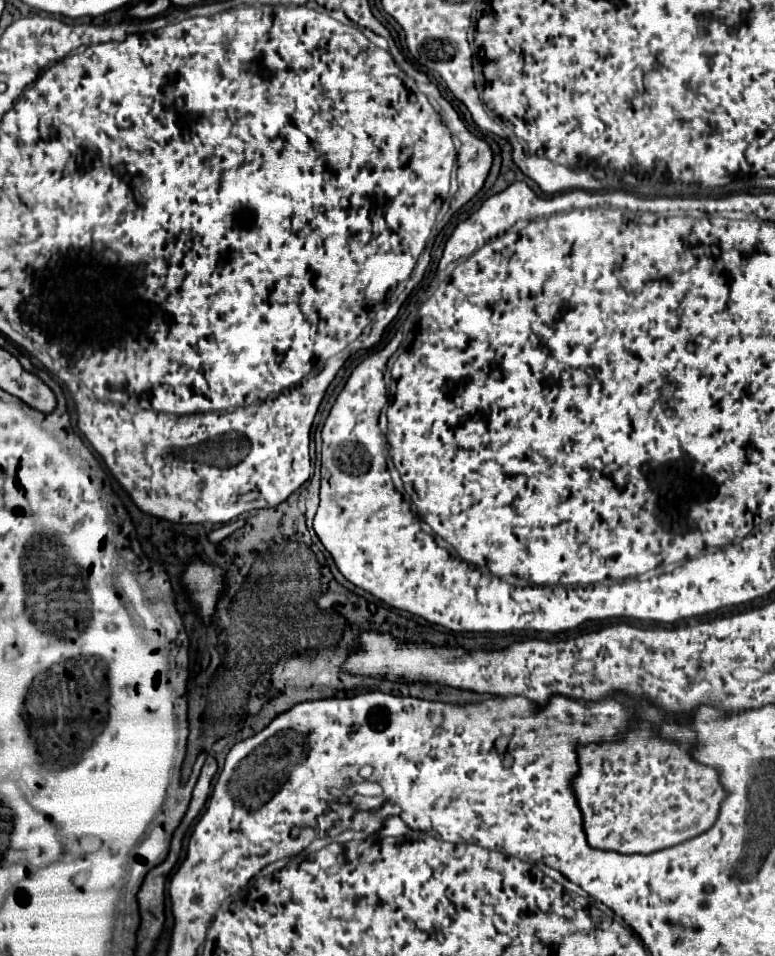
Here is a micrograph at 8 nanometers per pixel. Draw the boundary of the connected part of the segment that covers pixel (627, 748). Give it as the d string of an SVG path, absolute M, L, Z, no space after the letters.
M630 722L630 736L624 742L602 742L578 747L580 774L574 778L574 794L584 816L584 832L588 844L600 850L624 854L650 854L662 848L690 840L706 832L718 816L720 802L726 796L718 782L718 772L696 764L686 748L664 742L656 736L650 722Z

